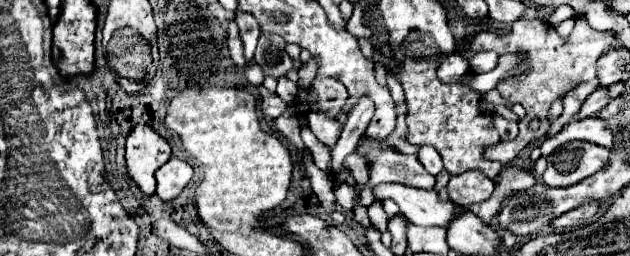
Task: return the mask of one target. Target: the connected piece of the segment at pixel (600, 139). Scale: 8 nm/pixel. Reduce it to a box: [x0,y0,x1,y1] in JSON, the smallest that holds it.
[540,117,612,157]

